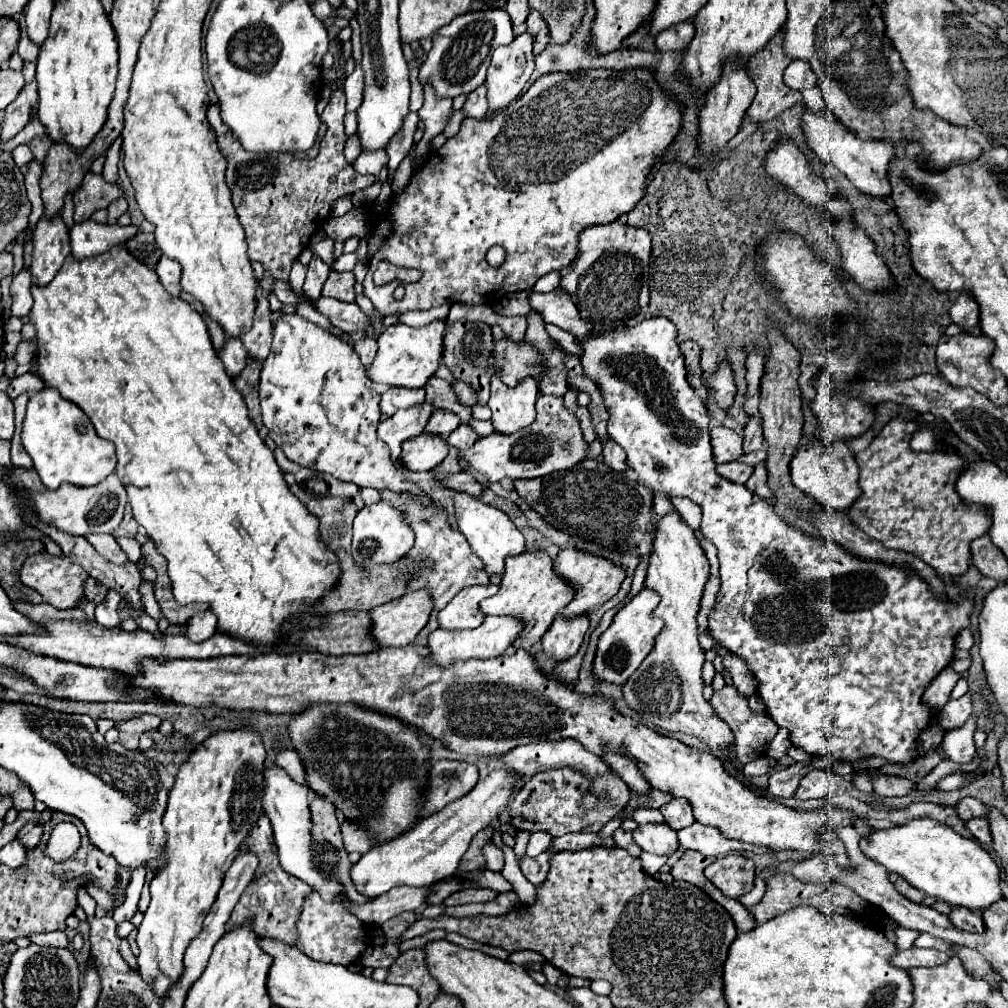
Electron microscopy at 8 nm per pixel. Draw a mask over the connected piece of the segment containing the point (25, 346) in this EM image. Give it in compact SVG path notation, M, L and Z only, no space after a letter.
M20 342L12 358L14 358L16 364L20 366L20 364L30 364L30 360L34 358L34 354L36 354L36 346L34 346L34 344L30 344L30 342Z

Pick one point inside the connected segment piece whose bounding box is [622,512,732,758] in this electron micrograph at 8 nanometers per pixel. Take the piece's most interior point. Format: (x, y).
(666, 690)

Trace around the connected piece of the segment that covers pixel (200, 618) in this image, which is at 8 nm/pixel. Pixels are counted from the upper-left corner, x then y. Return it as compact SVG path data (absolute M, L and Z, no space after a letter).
M204 610L198 612L190 618L186 634L192 638L192 642L204 642L208 638L212 638L212 634L218 630L218 622L216 622L216 614L212 610Z

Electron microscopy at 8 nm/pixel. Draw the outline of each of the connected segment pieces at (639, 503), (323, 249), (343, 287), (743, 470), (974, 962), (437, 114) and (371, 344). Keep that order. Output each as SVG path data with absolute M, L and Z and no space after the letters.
M582 460L568 470L544 478L518 480L514 482L514 488L518 496L544 518L544 522L570 534L576 542L576 550L588 554L602 554L604 550L628 554L636 550L654 520L652 490L640 486L624 472L608 468L602 460Z
M325 237L320 242L311 241L312 250L328 265L334 261L334 241Z
M330 272L322 288L322 296L330 296L340 302L354 302L356 298L354 284L356 284L354 272Z
M728 462L728 464L718 464L716 466L716 472L720 474L720 476L724 476L726 480L730 480L730 482L736 482L736 484L746 484L746 480L750 478L750 474L752 474L752 466L748 466L748 464L742 464L742 462Z
M956 946L956 950L958 950L958 958L962 958L962 964L966 966L966 970L972 976L980 976L980 978L992 982L998 988L1000 976L988 966L988 962L984 962L984 956L982 954L976 954L976 950L968 950L964 946Z
M424 90L424 106L418 110L420 120L426 124L426 132L422 142L418 144L418 154L426 152L428 142L442 134L444 126L450 122L454 108L452 108L452 100L448 98L436 98L436 94L432 94L432 90Z
M364 338L362 342L356 342L354 344L354 350L360 354L360 360L362 360L364 368L368 368L372 364L372 360L376 358L378 346L376 346L376 340L374 338Z

